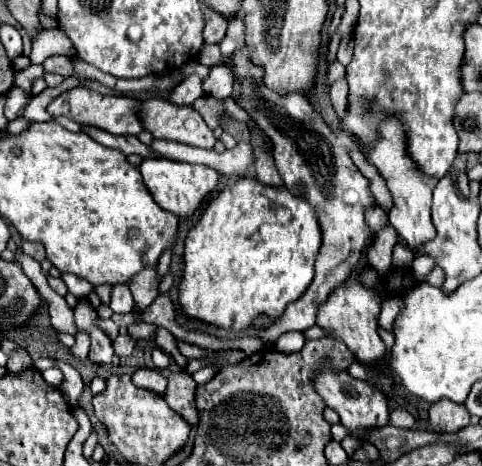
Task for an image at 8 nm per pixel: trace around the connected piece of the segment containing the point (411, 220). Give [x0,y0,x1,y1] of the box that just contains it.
[365,119,437,255]

